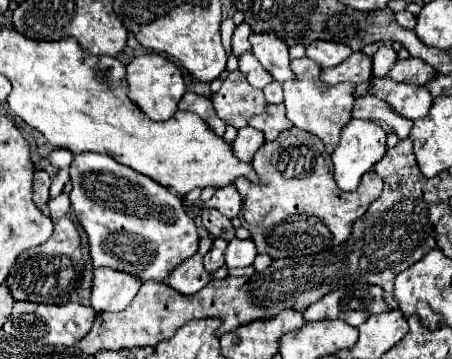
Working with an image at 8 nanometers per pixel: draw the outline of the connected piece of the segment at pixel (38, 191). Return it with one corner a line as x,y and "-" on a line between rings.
35,171
35,179
33,179
33,201
35,201
35,205
45,215
49,215
49,207
47,207
49,185
51,185
51,177
45,171

